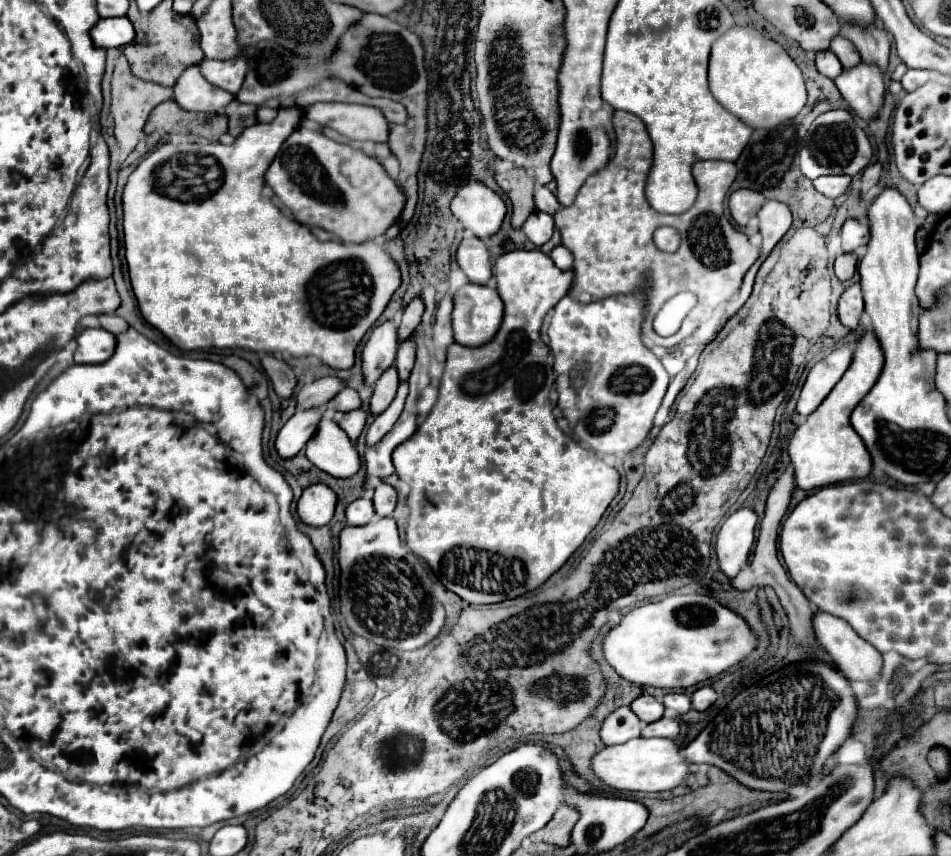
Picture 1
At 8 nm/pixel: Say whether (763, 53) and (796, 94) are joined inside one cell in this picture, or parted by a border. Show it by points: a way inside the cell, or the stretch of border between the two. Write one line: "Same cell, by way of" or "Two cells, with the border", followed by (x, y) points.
Same cell, by way of (775, 74)

